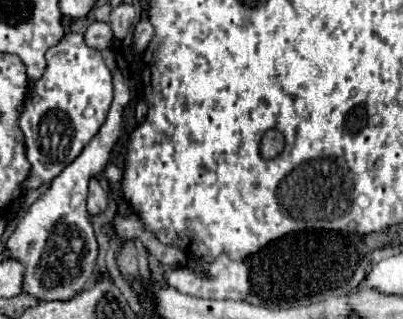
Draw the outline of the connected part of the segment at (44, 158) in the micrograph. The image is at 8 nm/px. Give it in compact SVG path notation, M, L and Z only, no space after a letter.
M67 33L63 41L45 55L47 59L47 69L43 77L33 85L31 97L25 103L25 109L21 111L19 117L19 127L25 137L25 147L27 147L27 159L29 159L29 175L21 183L21 191L29 193L33 189L39 189L43 185L49 185L69 163L73 163L83 147L97 135L99 127L107 119L109 105L113 101L113 85L111 85L111 73L107 71L101 51L93 49L85 43L85 37L81 33Z

